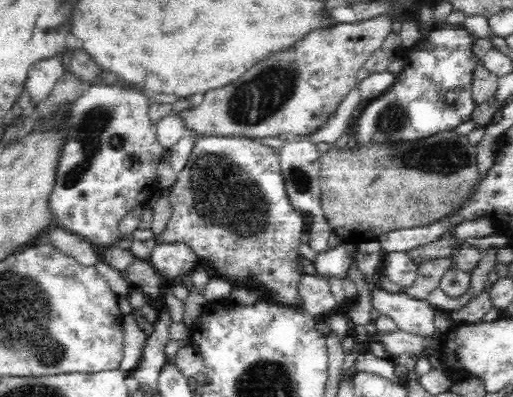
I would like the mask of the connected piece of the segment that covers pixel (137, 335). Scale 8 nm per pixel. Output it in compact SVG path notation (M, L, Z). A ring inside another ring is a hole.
M133 313L122 317L122 328L124 331L124 354L118 368L132 374L141 361L148 335L145 334L143 328L139 327Z

